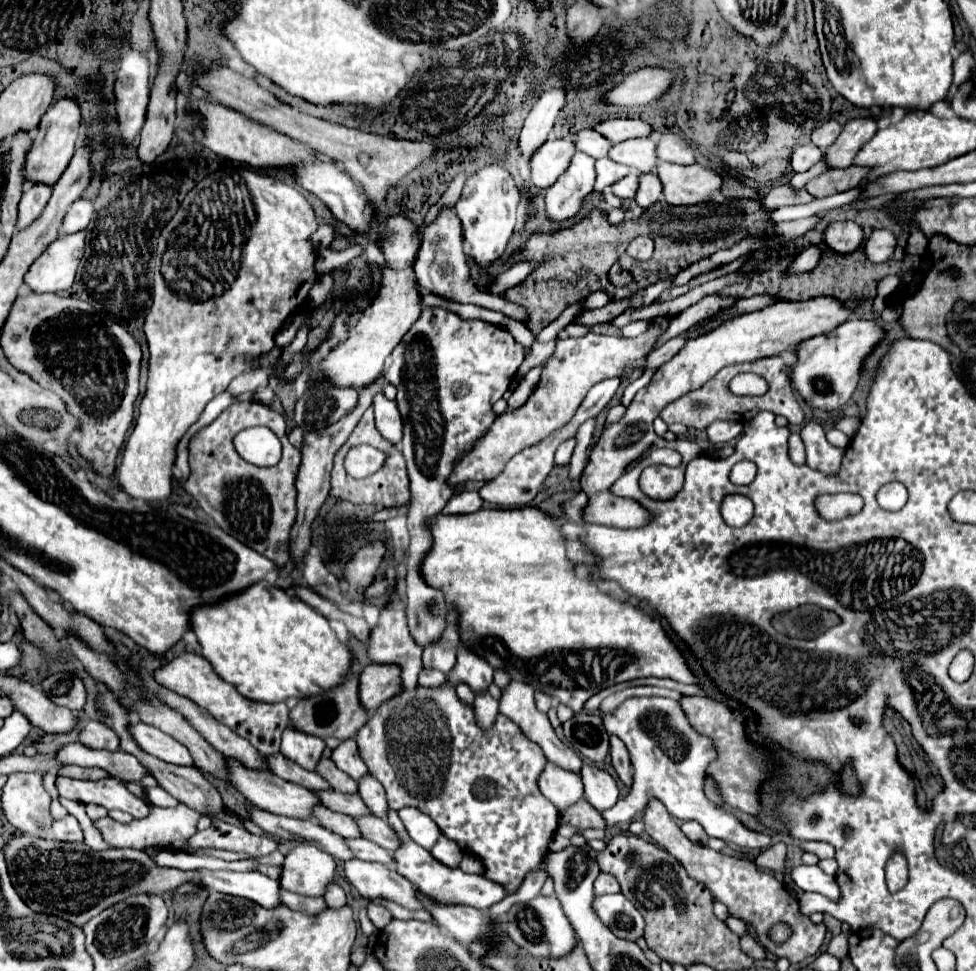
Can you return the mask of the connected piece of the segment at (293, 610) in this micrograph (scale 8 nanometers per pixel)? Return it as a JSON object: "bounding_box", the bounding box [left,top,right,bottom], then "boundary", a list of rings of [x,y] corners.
{"bounding_box":[191,580,351,702],"boundary":[[[267,580],[217,606],[201,606],[191,614],[191,628],[215,672],[255,702],[311,698],[343,684],[351,674],[351,648],[337,638],[329,620]]]}

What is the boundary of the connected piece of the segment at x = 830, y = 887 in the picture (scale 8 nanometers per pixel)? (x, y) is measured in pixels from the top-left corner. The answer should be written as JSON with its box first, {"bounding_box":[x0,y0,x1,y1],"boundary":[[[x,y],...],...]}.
{"bounding_box":[793,866,839,898],"boundary":[[[797,866],[793,870],[793,882],[805,890],[805,892],[819,892],[827,898],[837,898],[839,896],[839,886],[833,876],[827,876],[819,866]]]}

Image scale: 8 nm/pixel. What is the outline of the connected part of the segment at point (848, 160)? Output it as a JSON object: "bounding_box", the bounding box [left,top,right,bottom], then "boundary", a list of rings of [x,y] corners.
{"bounding_box":[825,118,877,168],"boundary":[[[853,118],[843,126],[841,136],[835,144],[825,150],[825,164],[829,168],[847,168],[853,164],[855,154],[861,150],[865,142],[873,138],[877,132],[875,118]]]}

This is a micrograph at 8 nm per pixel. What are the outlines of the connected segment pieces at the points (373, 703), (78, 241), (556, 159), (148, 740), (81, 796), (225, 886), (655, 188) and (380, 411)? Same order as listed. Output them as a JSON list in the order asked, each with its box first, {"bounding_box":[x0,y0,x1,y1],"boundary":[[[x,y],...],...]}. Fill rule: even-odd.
[{"bounding_box":[359,664,399,714],"boundary":[[[369,664],[359,674],[359,702],[367,710],[367,714],[375,714],[375,710],[391,700],[391,696],[399,690],[399,668]]]},{"bounding_box":[25,232,87,292],"boundary":[[[87,232],[59,236],[39,256],[35,266],[27,272],[25,282],[33,292],[61,292],[73,284],[79,262],[85,254]]]},{"bounding_box":[529,140,575,188],"boundary":[[[547,140],[531,156],[529,178],[537,188],[549,188],[569,166],[575,154],[575,144],[571,140]]]},{"bounding_box":[127,714,193,766],"boundary":[[[137,714],[129,716],[127,730],[129,730],[131,738],[145,752],[149,752],[149,754],[153,754],[165,762],[177,764],[177,766],[193,766],[193,758],[183,744],[179,744],[173,736],[161,732],[159,728],[145,724]]]},{"bounding_box":[55,778,149,818],"boundary":[[[57,778],[55,784],[59,794],[69,800],[77,800],[77,802],[85,800],[83,804],[97,804],[107,810],[117,808],[131,814],[133,818],[145,818],[149,814],[149,806],[137,796],[133,796],[125,788],[125,784],[117,778],[103,778],[103,780],[91,780],[91,782]],[[87,800],[95,800],[95,802],[87,802]]]},{"bounding_box":[195,870,281,908],"boundary":[[[199,870],[195,876],[205,890],[217,890],[231,896],[241,896],[253,900],[263,908],[281,906],[279,900],[279,880],[271,880],[261,872],[211,872]]]},{"bounding_box":[635,172,663,208],"boundary":[[[653,172],[651,174],[641,174],[639,176],[639,190],[635,194],[635,202],[641,208],[647,208],[653,202],[659,202],[661,198],[663,198],[663,192],[661,192],[659,178]]]},{"bounding_box":[373,394,403,444],"boundary":[[[377,394],[373,400],[373,408],[375,408],[375,426],[381,432],[381,436],[387,438],[391,444],[399,444],[403,438],[403,422],[397,410],[397,402],[387,400],[383,394]]]}]

